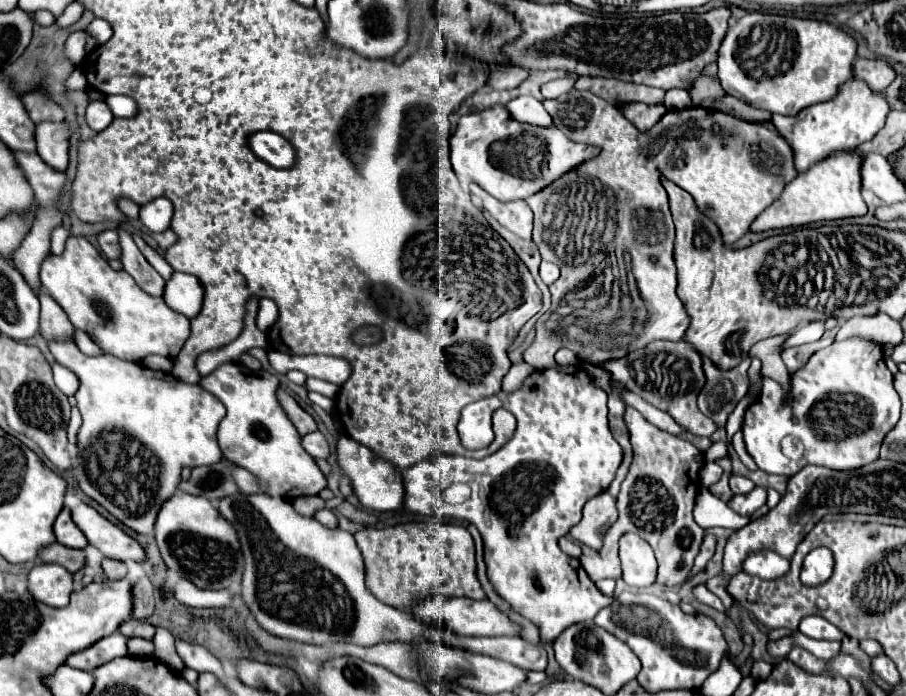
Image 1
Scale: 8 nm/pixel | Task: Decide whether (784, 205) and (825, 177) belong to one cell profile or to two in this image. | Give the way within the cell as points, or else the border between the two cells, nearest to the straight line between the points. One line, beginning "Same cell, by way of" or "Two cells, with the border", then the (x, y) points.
Same cell, by way of (811, 203)

